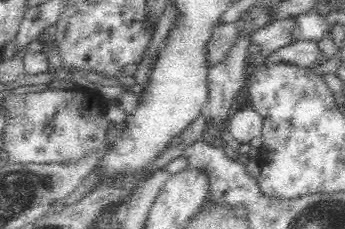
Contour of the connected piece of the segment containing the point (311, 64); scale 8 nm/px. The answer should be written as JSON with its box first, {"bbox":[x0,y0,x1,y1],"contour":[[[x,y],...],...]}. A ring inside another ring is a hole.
{"bbox":[264,38,326,69],"contour":[[[299,38],[292,44],[280,48],[274,54],[270,54],[268,58],[264,58],[264,62],[266,61],[288,61],[312,69],[324,64],[326,58],[320,57],[320,48],[316,41],[302,41]]]}

